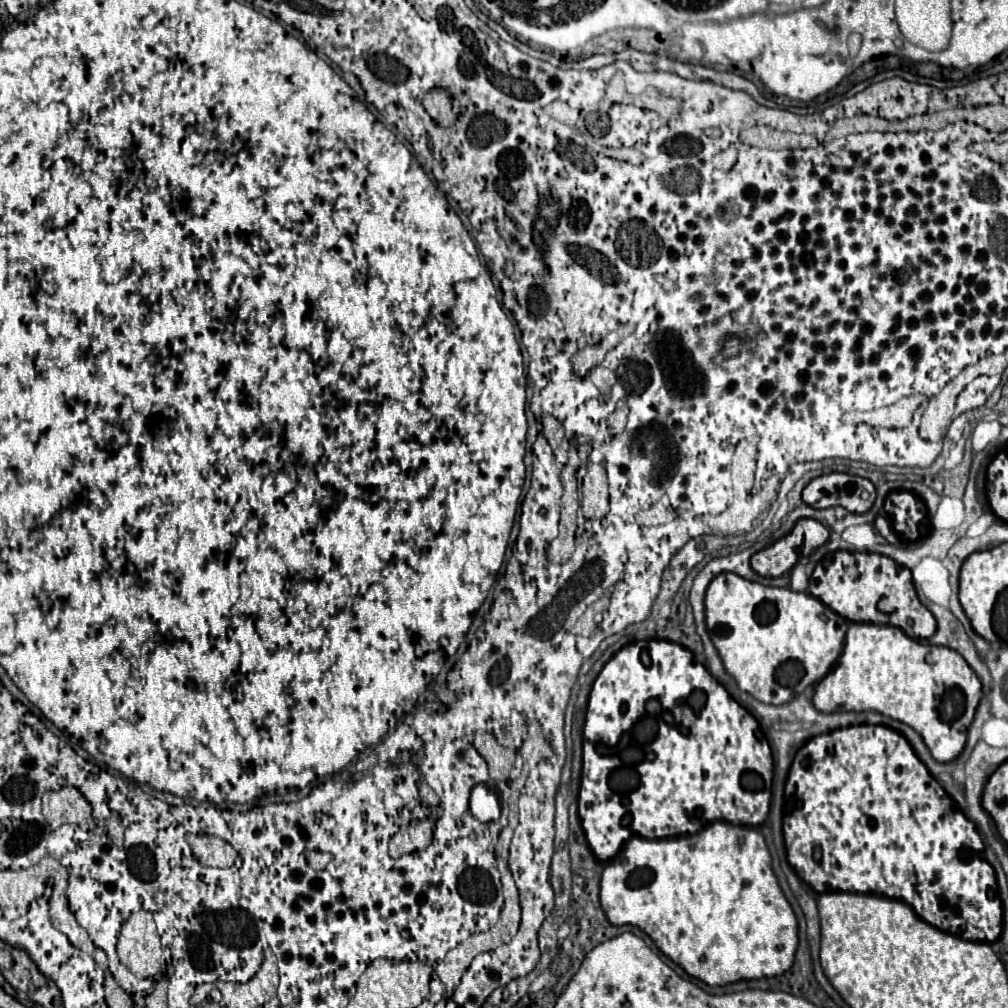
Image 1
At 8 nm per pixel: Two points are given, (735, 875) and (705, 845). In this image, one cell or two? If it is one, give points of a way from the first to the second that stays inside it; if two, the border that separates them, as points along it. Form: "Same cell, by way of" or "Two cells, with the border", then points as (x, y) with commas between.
Same cell, by way of (716, 845)

